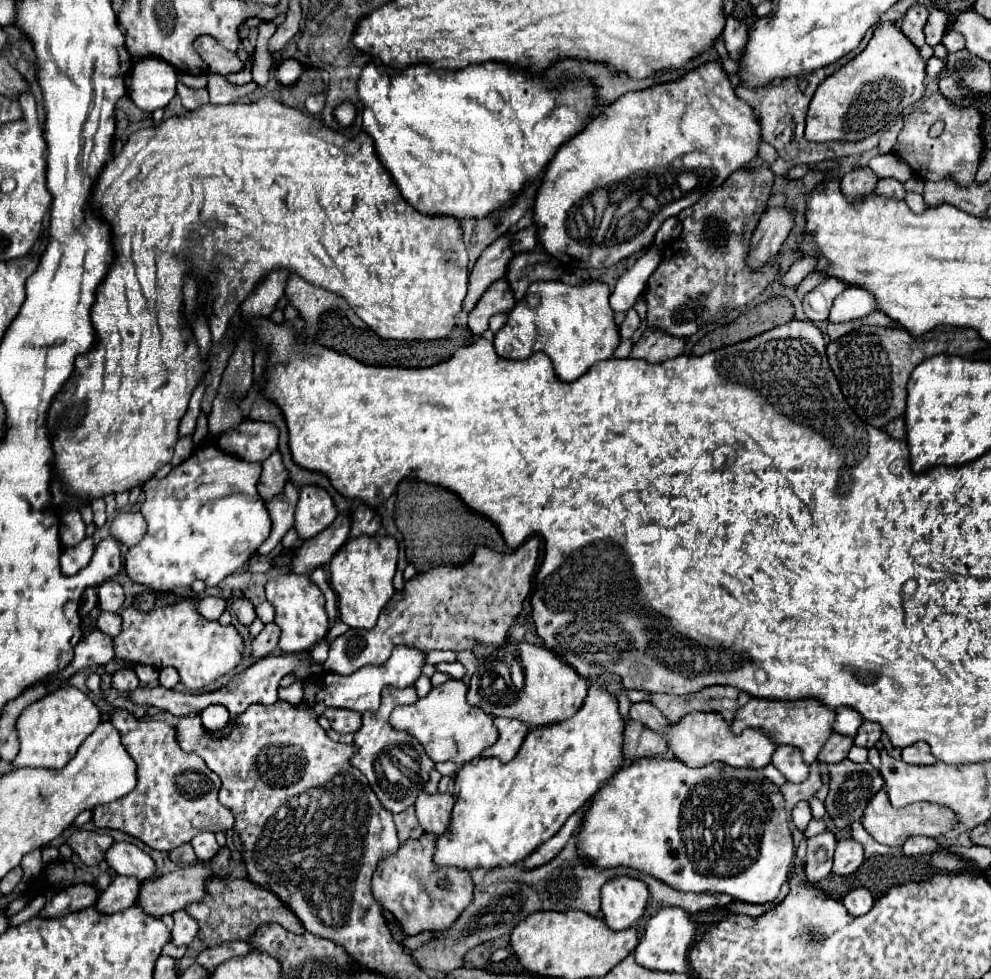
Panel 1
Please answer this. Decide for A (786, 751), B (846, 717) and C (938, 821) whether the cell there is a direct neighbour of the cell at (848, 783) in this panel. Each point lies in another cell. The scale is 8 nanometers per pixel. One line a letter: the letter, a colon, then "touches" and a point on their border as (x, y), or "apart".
A: apart
B: apart
C: touches (868, 803)

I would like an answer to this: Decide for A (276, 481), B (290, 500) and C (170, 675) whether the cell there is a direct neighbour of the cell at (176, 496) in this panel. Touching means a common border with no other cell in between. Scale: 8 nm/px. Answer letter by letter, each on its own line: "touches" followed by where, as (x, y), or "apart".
A: touches (255, 486)
B: touches (270, 528)
C: apart

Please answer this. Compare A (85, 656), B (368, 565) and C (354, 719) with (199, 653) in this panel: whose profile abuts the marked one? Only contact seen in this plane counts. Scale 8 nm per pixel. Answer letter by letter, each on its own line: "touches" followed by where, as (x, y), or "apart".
A: touches (113, 647)
B: apart
C: apart

